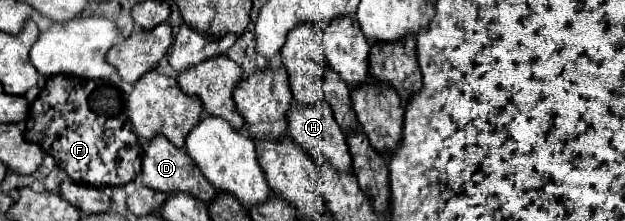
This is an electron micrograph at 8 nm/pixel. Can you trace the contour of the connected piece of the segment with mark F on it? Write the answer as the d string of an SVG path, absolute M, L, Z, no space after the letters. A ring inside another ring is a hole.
M54 75L46 79L38 99L32 103L26 119L26 139L38 143L48 155L52 155L60 169L78 185L92 187L120 187L136 179L142 165L142 145L132 129L126 113L126 101L122 93L106 81L88 81L72 75Z

